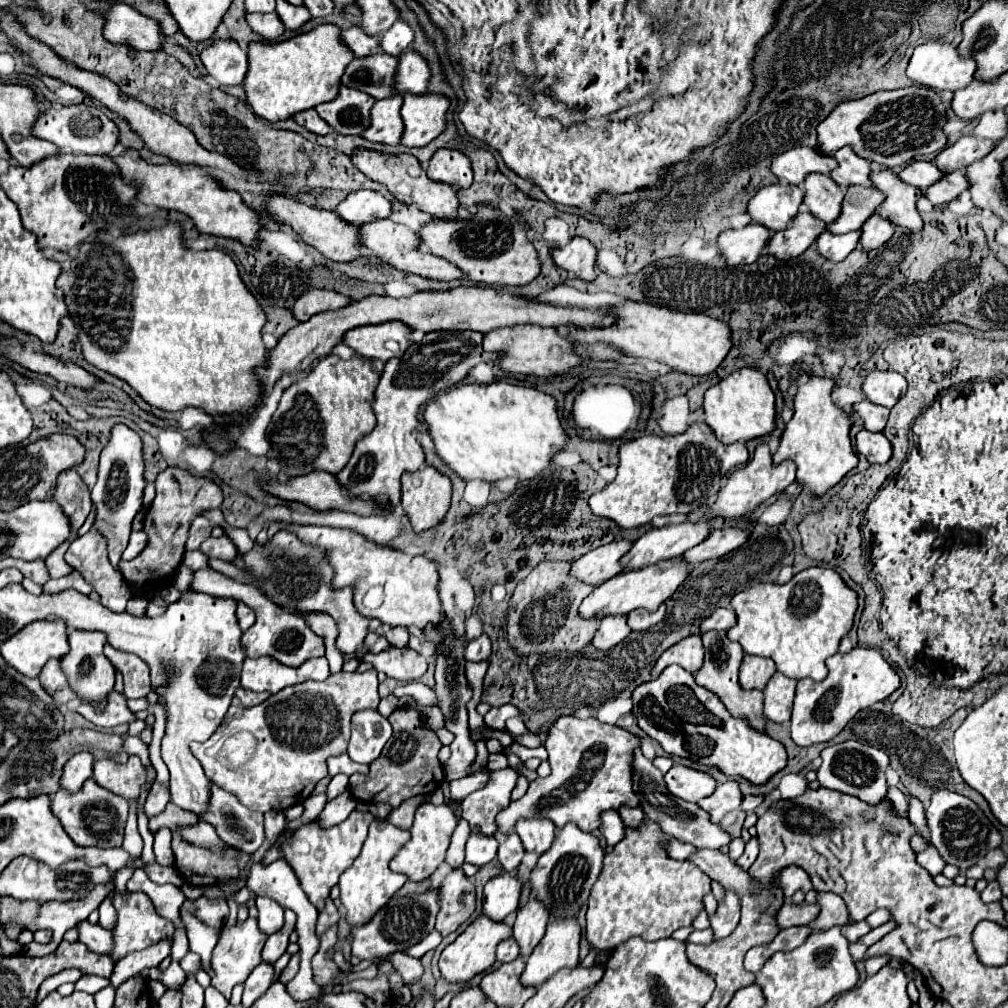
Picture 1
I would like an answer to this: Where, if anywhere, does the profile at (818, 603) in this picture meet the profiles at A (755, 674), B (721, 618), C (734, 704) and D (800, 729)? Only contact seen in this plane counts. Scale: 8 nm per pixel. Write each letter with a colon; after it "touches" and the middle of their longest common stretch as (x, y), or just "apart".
A: touches (763, 656)
B: touches (735, 616)
C: touches (735, 641)
D: touches (827, 670)

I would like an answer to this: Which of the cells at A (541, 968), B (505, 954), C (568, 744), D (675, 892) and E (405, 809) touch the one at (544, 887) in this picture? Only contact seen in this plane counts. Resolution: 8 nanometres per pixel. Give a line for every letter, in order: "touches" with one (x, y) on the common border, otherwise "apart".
A: touches (562, 918)
B: apart
C: touches (575, 824)
D: touches (596, 880)
E: apart

